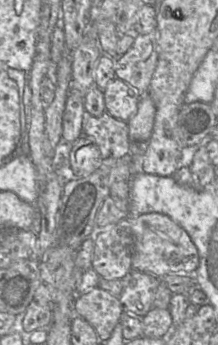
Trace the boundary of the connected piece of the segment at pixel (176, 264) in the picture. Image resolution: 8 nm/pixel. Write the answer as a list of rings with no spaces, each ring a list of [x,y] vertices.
[[[160,213],[129,216],[133,236],[132,269],[162,278],[169,274],[193,274],[199,265],[198,250],[189,234],[170,217]]]

